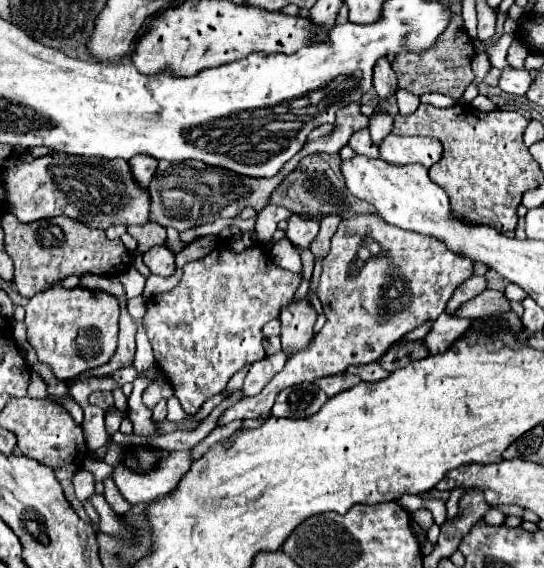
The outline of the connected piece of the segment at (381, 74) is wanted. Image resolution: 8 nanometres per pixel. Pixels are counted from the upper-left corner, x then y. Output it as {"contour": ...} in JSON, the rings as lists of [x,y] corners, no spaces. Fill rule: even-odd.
{"contour":[[[379,59],[377,61],[375,73],[373,73],[373,87],[377,91],[379,105],[395,95],[395,91],[397,91],[397,77],[395,77],[395,71],[391,69],[387,59]]]}

